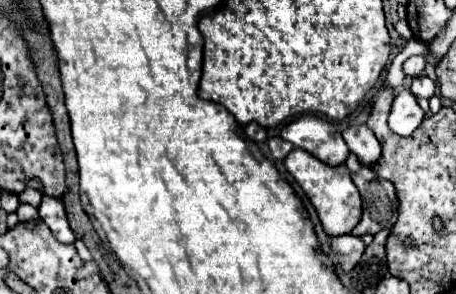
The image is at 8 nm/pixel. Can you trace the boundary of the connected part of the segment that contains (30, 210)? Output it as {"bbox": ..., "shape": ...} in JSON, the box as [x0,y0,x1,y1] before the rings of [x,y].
{"bbox":[16,203,39,222],"shape":[[[20,203],[16,213],[20,222],[37,220],[39,218],[38,209],[29,204]]]}

